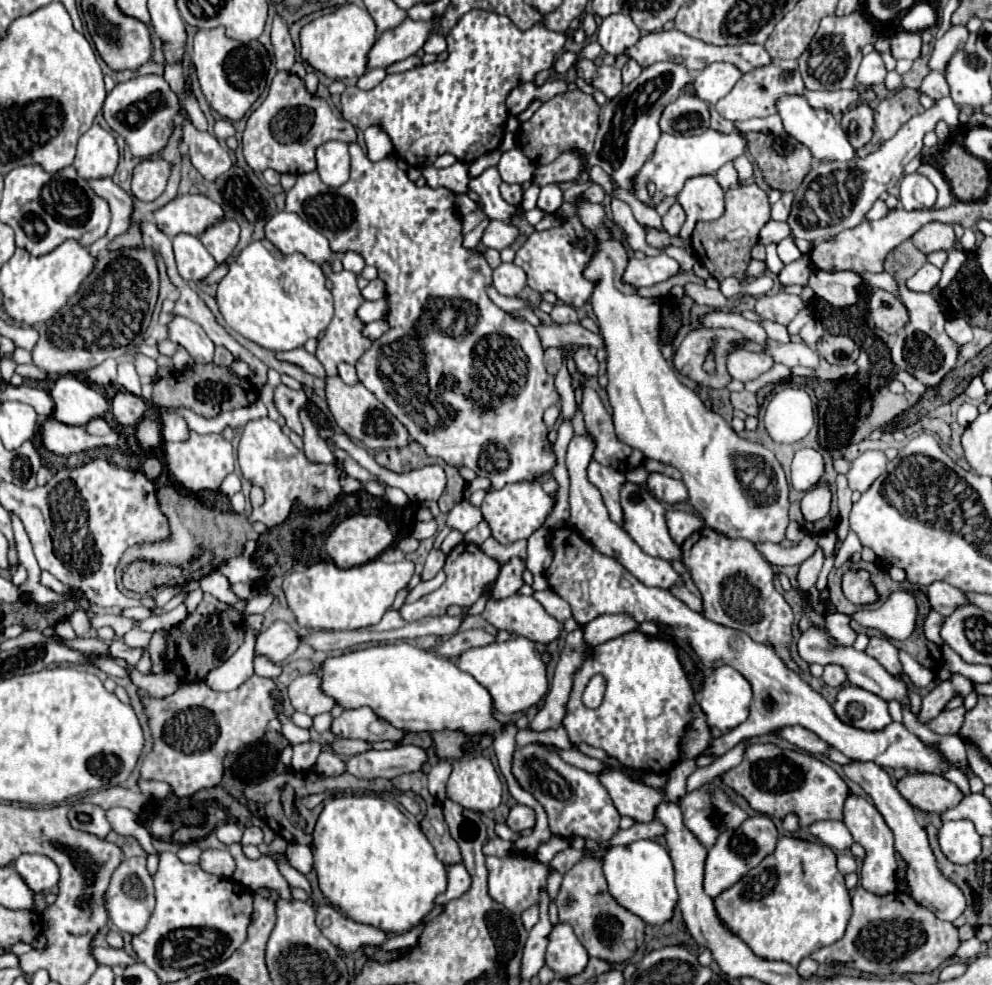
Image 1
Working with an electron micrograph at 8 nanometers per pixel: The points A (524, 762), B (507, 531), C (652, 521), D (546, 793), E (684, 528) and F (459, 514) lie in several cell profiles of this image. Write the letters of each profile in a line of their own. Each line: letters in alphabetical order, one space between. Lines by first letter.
A D
B
C
E
F

